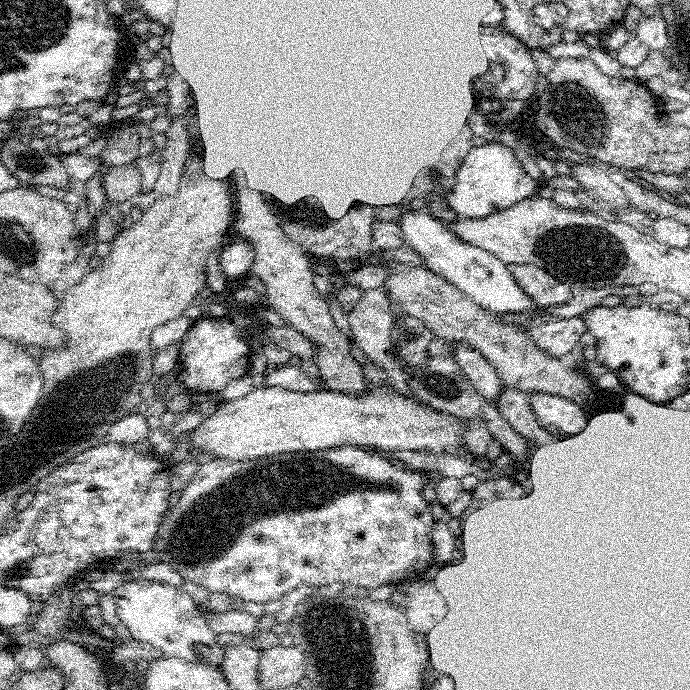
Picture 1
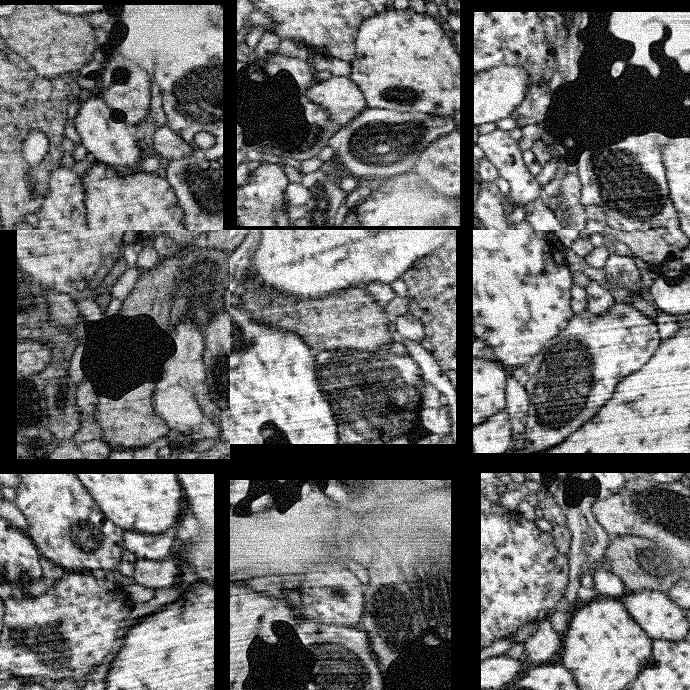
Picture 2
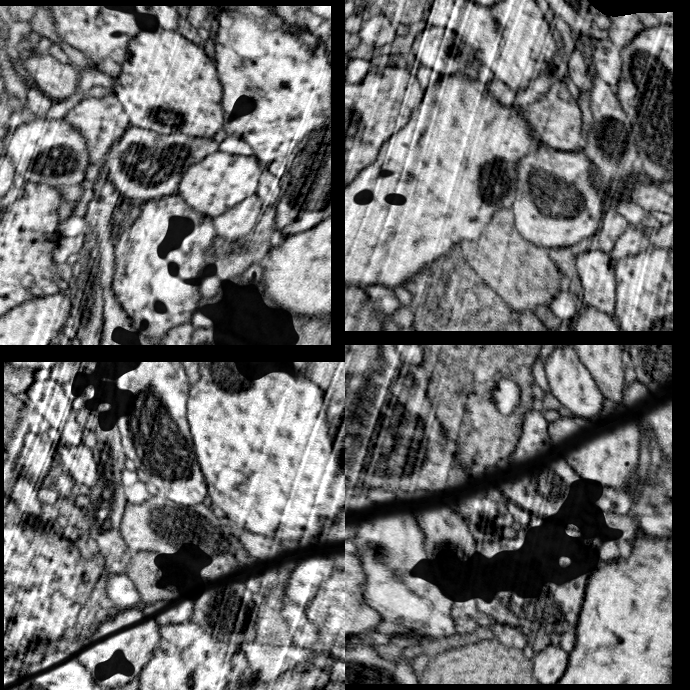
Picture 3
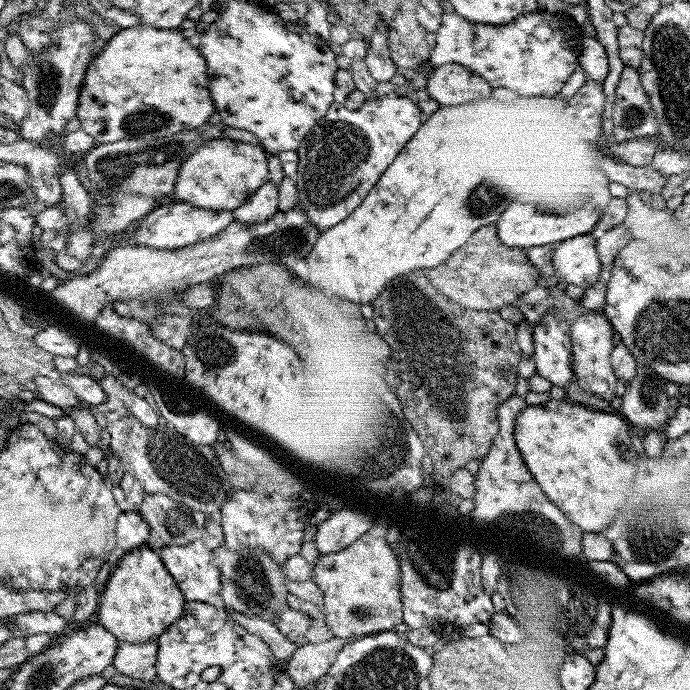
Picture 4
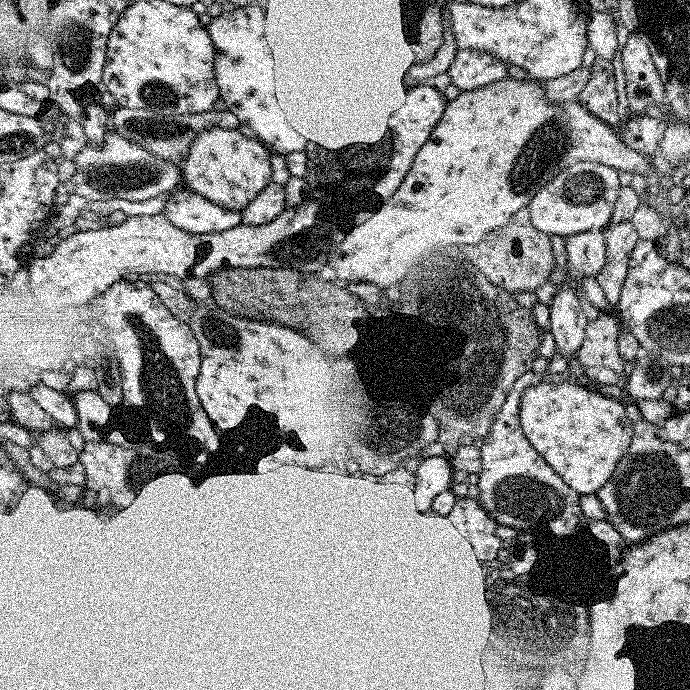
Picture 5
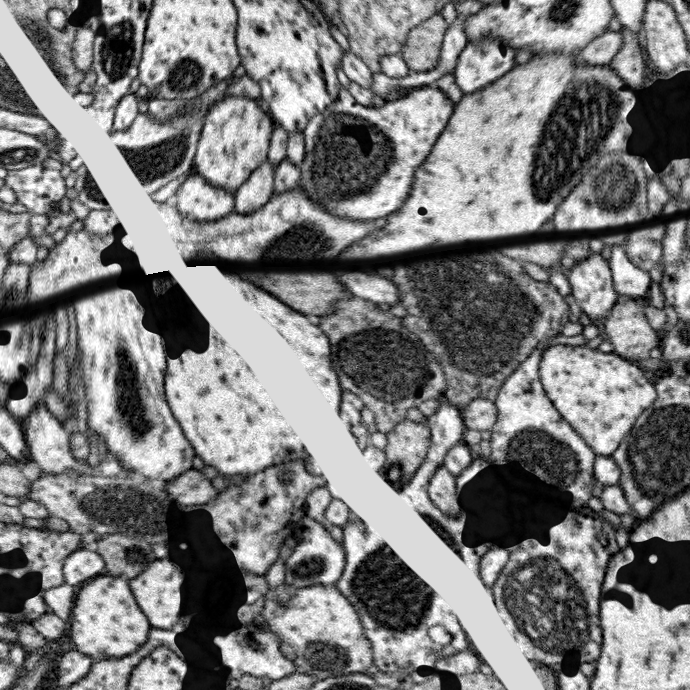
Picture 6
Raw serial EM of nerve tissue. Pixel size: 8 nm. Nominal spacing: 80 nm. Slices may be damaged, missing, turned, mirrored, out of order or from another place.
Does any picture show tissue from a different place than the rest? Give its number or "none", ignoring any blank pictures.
1

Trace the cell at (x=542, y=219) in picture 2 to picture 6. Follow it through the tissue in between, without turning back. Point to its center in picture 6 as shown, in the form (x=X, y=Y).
(x=9, y=435)

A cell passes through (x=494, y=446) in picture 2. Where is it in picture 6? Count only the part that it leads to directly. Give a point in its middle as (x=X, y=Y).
(x=258, y=188)

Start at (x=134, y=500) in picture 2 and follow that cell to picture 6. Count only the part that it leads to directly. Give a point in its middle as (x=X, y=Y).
(x=602, y=392)

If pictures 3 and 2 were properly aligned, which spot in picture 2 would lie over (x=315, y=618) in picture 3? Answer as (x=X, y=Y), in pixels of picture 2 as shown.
(x=95, y=410)

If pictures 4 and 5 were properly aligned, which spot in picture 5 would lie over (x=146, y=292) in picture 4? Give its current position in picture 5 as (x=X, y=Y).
(x=161, y=266)

